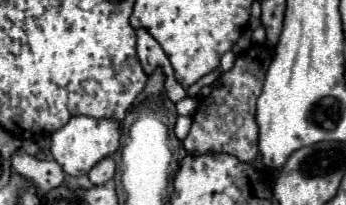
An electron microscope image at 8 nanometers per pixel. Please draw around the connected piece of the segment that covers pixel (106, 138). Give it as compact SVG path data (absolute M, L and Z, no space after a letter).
M73 116L63 128L59 128L51 136L51 156L69 176L83 176L97 162L101 162L101 158L107 158L117 152L119 138L121 138L121 124L115 118Z

